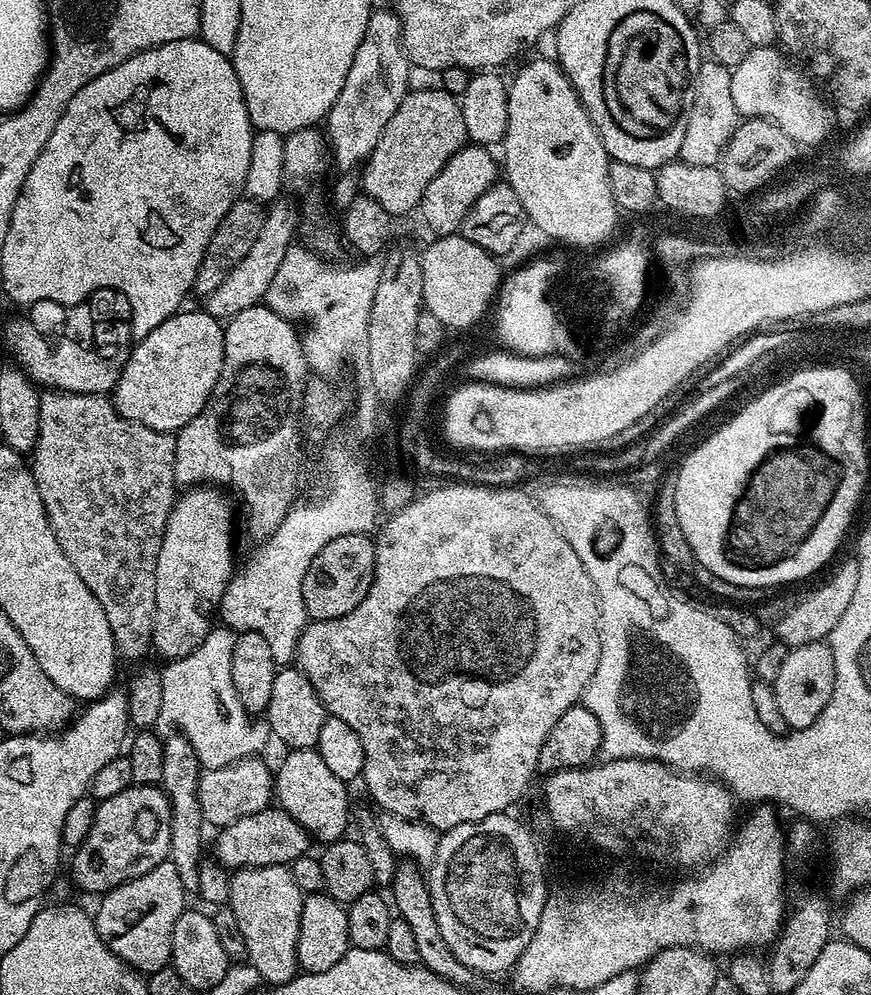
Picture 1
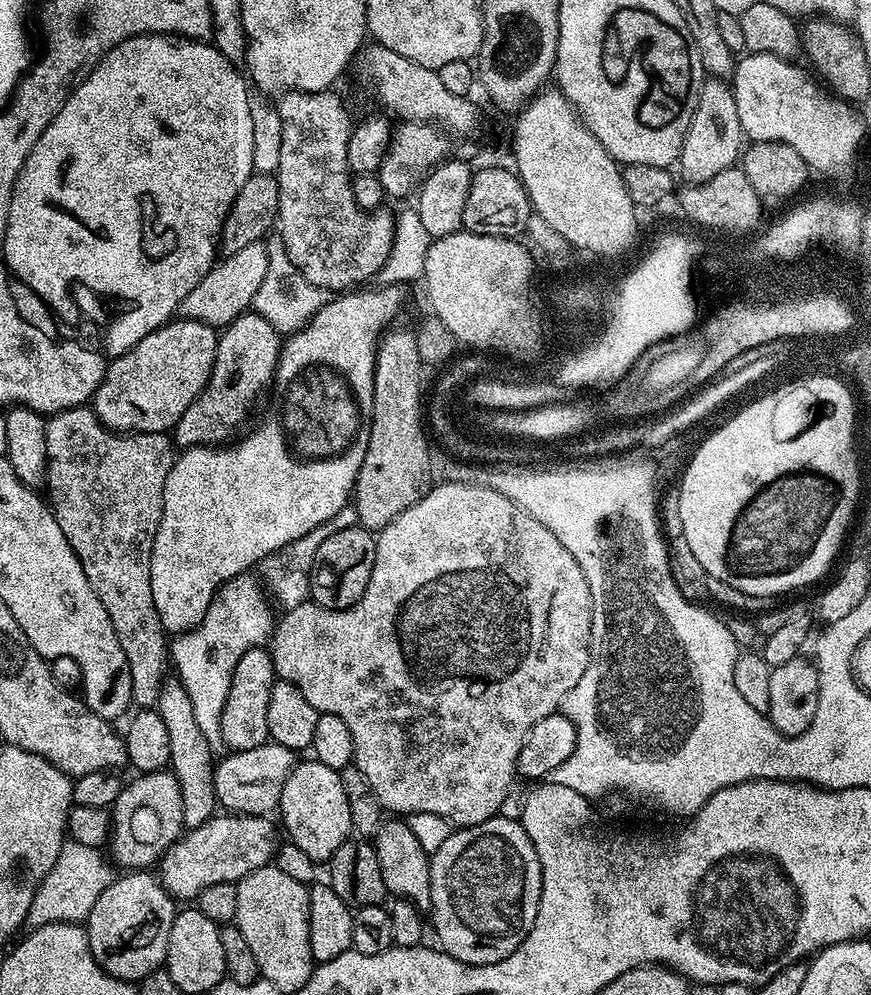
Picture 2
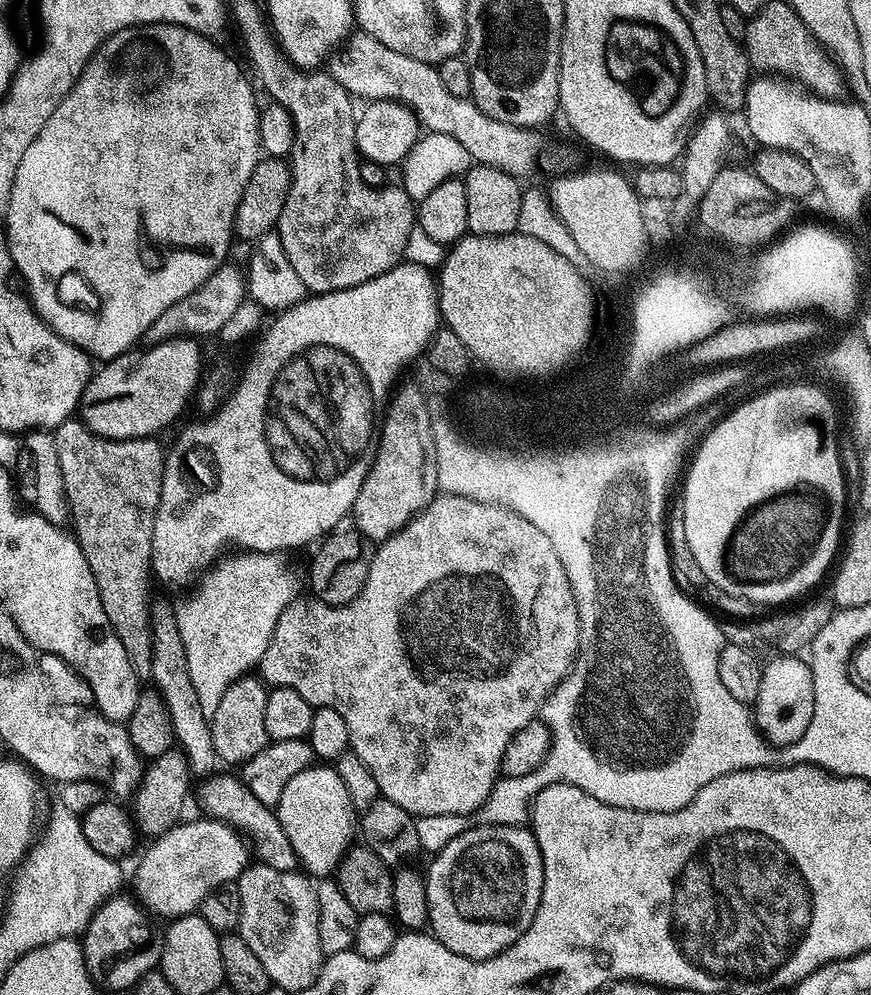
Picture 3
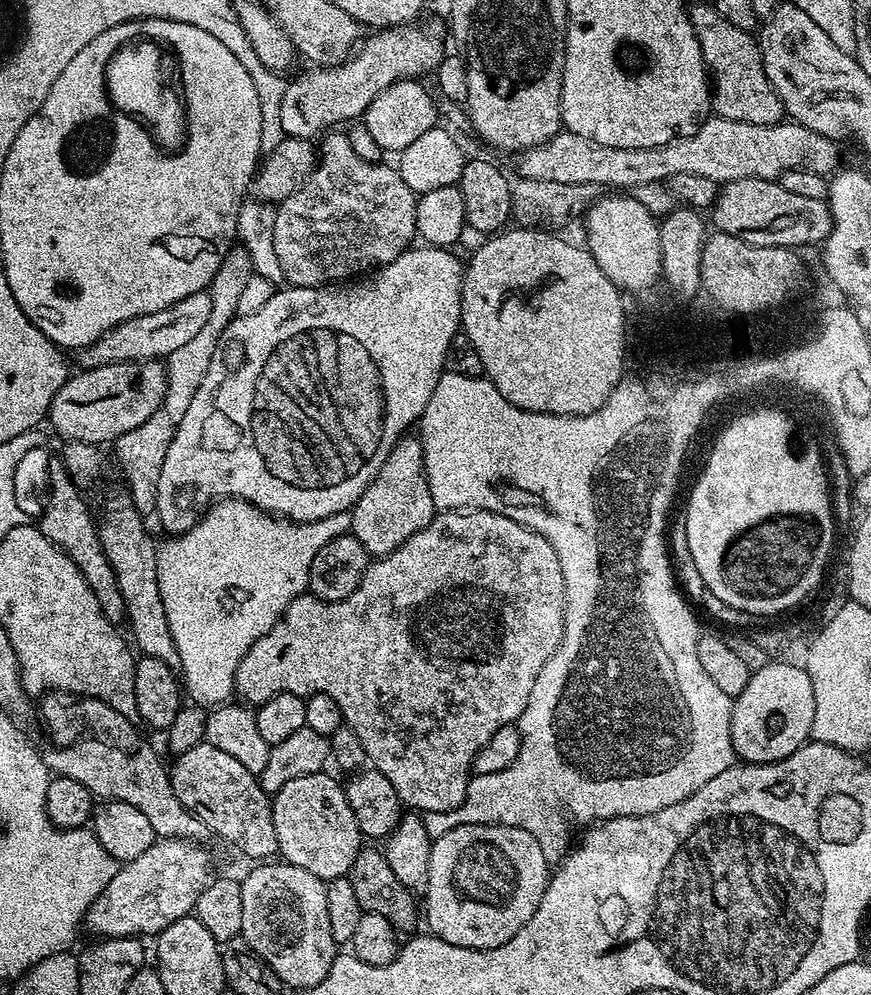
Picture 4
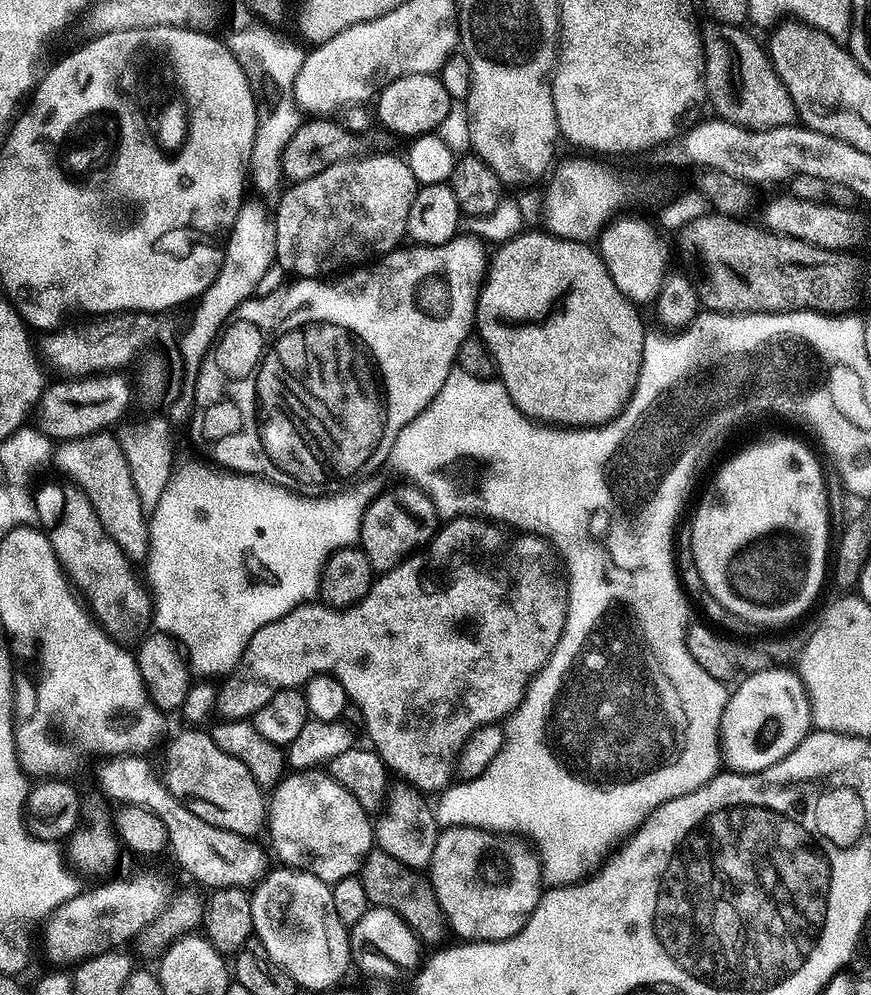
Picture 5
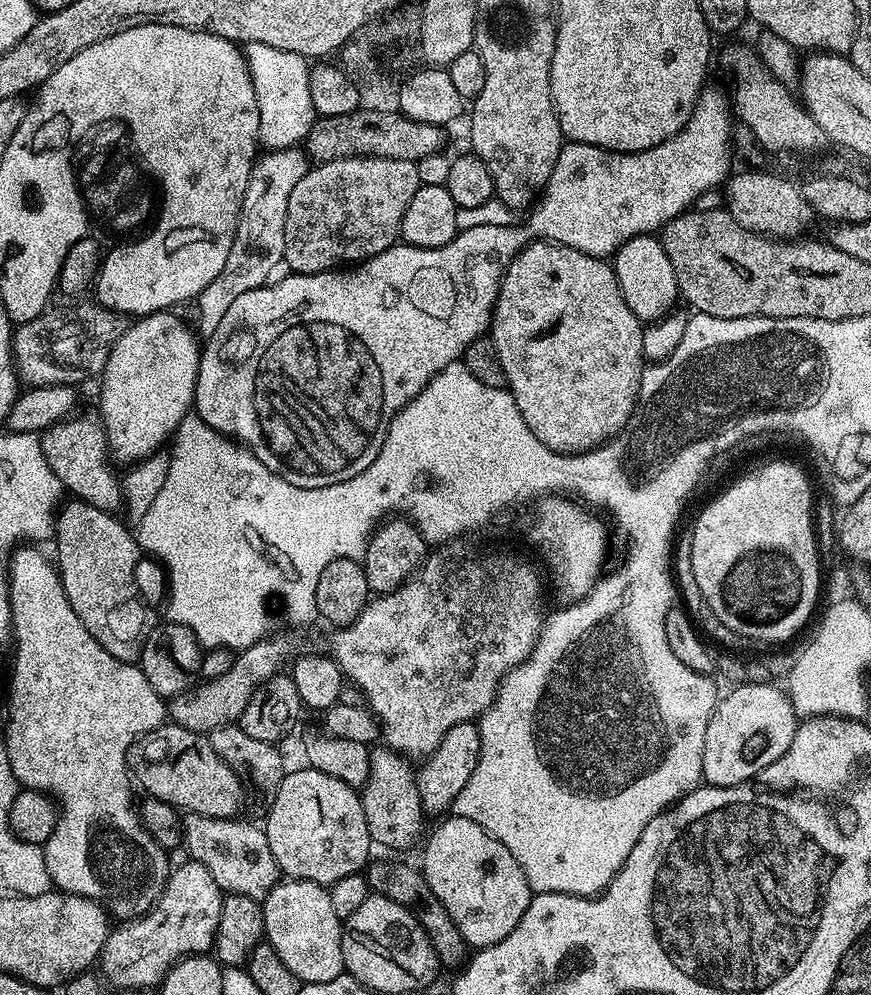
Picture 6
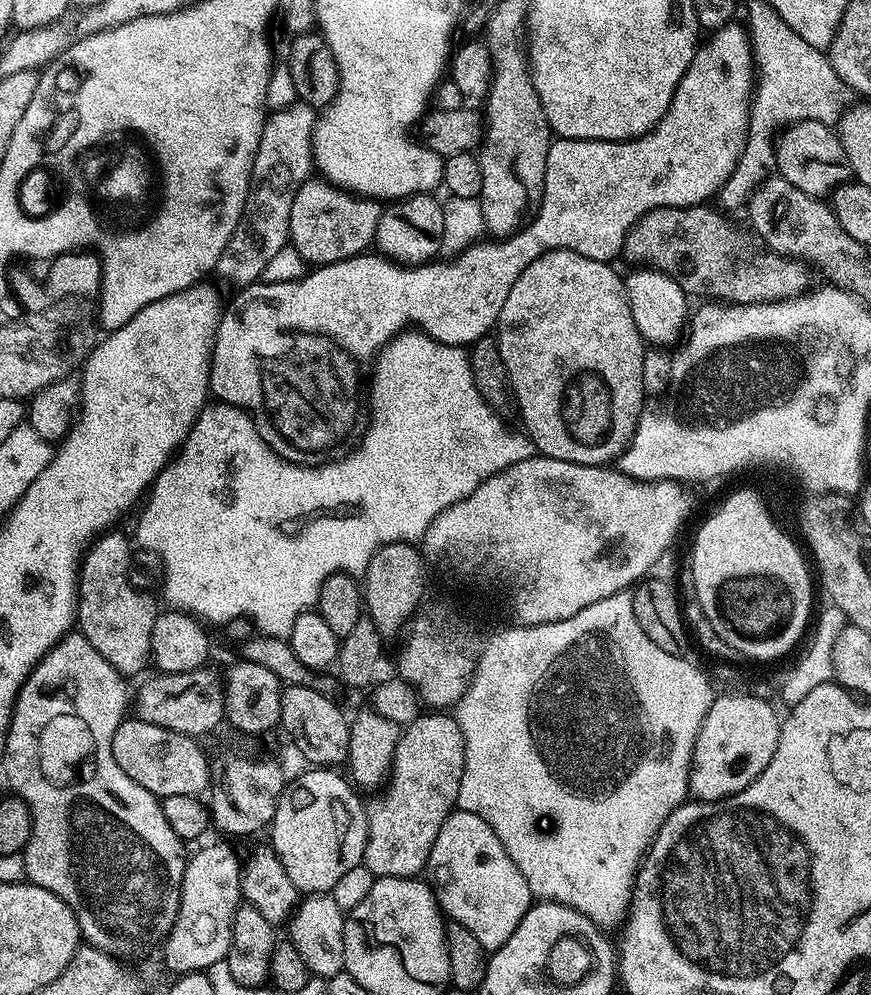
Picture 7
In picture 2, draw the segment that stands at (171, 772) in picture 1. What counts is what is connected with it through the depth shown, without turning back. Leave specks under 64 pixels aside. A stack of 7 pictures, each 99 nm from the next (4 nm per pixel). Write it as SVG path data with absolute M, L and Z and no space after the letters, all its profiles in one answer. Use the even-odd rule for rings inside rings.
M165 679L155 711L159 712L162 722L166 722L166 730L170 737L170 771L178 780L182 794L183 827L197 828L218 812L214 790L213 745L208 744L202 730L198 730L198 721L194 718L194 706L191 705L190 696L180 685L179 679Z

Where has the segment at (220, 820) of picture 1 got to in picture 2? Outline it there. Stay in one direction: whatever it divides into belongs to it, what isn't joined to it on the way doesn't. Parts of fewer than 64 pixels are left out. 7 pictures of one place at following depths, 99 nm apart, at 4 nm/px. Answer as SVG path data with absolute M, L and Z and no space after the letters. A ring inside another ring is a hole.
M266 743L254 746L254 750L242 750L225 755L225 760L215 765L214 790L216 803L221 809L232 814L262 816L272 814L280 807L282 786L286 778L296 769L297 753L281 744Z

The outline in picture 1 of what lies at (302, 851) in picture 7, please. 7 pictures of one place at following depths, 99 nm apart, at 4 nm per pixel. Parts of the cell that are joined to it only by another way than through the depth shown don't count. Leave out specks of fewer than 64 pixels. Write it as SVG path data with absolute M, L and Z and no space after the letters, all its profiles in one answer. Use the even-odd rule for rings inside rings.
M294 748L287 755L288 757L281 762L280 769L277 767L274 772L274 796L279 807L286 809L290 818L294 818L294 822L298 822L298 826L307 830L313 841L321 840L321 845L327 846L336 840L345 839L347 832L344 831L347 830L348 824L350 828L349 785L345 781L334 778L334 773L328 769L326 762L322 762L322 758L317 754L315 748Z

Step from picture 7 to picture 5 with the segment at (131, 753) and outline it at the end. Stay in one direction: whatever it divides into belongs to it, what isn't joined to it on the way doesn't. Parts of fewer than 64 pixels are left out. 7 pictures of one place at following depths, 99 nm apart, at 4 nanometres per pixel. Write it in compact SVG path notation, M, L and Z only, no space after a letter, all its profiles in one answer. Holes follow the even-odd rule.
M180 732L164 748L164 773L162 772L164 785L174 794L202 822L210 822L210 826L218 826L222 830L236 832L239 836L255 837L256 831L263 829L266 824L266 796L258 784L254 782L254 774L238 762L230 754L220 749L211 735L204 732Z

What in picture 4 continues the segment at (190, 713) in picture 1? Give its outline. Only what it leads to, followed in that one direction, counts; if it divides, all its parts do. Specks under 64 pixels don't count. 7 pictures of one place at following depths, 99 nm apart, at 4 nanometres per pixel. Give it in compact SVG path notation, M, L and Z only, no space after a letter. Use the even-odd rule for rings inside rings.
M224 498L213 503L187 532L173 535L159 545L158 588L162 590L166 622L170 622L170 634L180 658L182 688L187 695L188 692L192 695L193 705L219 706L233 699L236 668L246 650L274 627L294 597L305 595L314 554L318 554L326 542L345 535L349 528L348 512L302 524L261 512L244 500Z

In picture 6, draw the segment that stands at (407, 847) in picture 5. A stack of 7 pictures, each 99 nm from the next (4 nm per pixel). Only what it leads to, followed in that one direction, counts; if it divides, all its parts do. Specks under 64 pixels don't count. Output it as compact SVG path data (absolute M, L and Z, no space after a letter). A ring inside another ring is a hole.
M387 746L373 747L368 754L368 762L368 777L359 793L373 845L380 847L381 844L384 848L406 848L415 842L416 835L420 832L420 823L426 819L424 808L420 805L416 772L401 753Z

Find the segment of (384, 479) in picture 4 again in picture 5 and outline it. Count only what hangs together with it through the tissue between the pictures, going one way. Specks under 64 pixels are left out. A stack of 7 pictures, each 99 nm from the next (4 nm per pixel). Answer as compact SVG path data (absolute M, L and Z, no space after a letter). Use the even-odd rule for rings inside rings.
M403 486L381 491L373 496L364 511L360 527L359 547L368 555L373 573L383 574L398 566L425 544L432 541L438 527L438 513L429 498L420 488Z

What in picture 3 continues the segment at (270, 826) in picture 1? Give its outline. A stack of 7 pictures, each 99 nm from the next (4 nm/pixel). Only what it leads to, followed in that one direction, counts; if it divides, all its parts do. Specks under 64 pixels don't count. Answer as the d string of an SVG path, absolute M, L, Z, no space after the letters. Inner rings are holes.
M203 819L192 820L189 824L177 822L168 831L157 835L151 841L153 844L145 850L144 857L141 858L140 865L136 868L134 896L153 917L175 918L193 915L199 909L202 898L206 898L206 894L210 894L215 888L222 888L239 881L244 869L249 867L250 848L245 837L230 825L223 824L221 820Z

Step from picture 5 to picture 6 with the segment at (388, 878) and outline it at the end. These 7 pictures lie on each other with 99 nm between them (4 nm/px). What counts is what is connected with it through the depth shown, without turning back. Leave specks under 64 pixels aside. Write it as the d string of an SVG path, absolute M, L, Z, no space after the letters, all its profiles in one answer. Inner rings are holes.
M369 863L366 868L368 887L373 893L386 895L392 900L400 900L412 909L416 916L416 921L423 926L430 942L436 951L436 959L439 967L456 968L460 970L467 965L470 959L470 949L466 938L462 938L462 930L454 926L454 918L450 918L450 913L446 911L446 906L438 902L438 898L430 890L426 882L423 871L419 867L411 868L408 864L392 864L387 868L384 864Z

